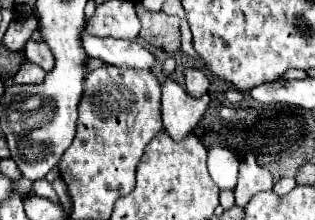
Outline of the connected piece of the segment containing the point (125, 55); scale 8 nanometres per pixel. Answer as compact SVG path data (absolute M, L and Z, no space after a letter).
M84 32L84 48L90 58L100 58L106 64L120 68L152 68L158 60L156 56L130 40L114 40L114 38L96 38Z

